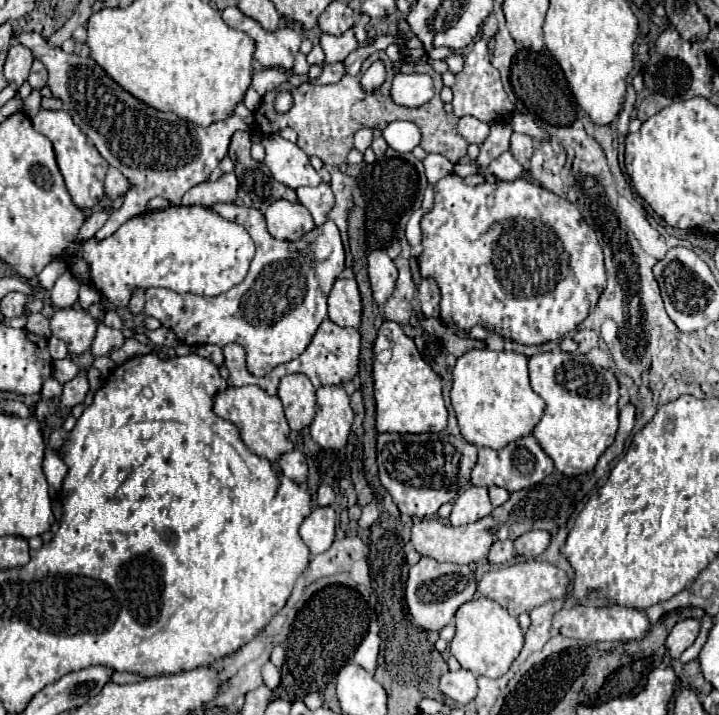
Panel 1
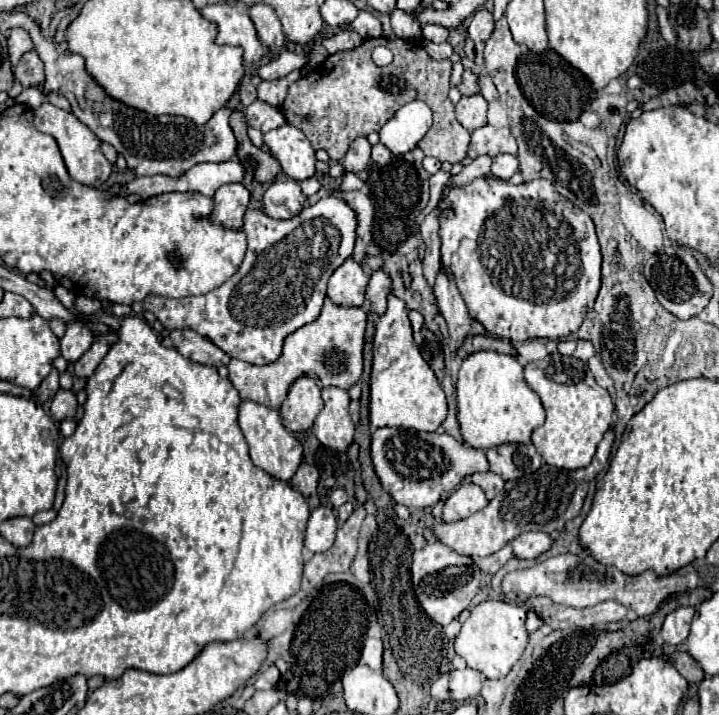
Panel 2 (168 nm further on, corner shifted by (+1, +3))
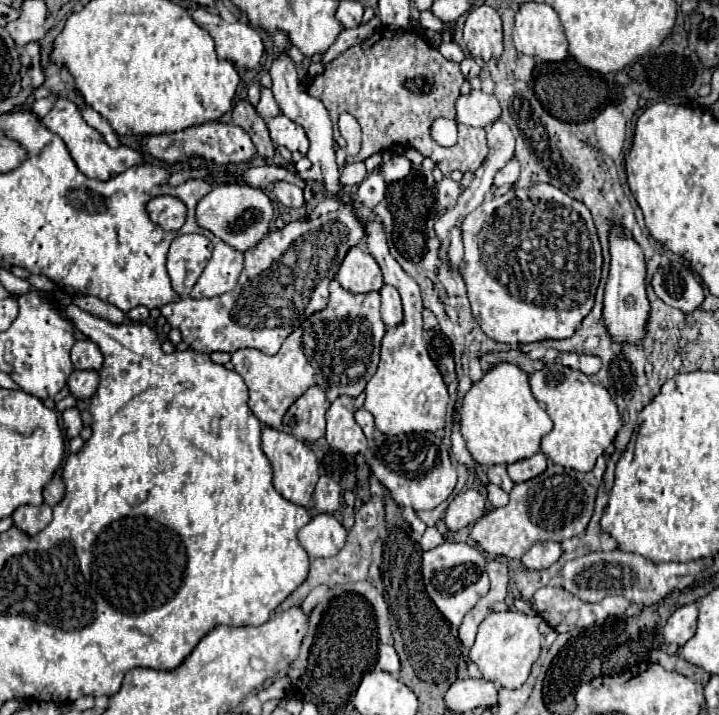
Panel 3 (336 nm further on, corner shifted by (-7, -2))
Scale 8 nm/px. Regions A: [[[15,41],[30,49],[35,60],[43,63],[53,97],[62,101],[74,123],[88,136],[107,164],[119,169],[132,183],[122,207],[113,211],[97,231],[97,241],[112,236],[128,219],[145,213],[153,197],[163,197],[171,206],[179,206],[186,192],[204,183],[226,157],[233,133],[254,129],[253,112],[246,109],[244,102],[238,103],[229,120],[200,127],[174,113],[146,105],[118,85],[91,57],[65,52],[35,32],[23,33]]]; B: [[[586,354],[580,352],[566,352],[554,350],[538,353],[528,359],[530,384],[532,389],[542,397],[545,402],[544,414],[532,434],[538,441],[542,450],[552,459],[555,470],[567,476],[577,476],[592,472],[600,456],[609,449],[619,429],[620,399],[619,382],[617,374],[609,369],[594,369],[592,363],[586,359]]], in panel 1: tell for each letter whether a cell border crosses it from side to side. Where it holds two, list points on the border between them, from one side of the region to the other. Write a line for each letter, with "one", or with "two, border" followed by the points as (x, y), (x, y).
A: one
B: one

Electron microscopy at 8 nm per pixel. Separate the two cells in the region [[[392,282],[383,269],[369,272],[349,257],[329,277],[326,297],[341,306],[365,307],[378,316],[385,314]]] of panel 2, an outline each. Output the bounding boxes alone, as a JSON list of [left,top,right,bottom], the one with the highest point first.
[[326,257,370,307],[366,269,392,316]]

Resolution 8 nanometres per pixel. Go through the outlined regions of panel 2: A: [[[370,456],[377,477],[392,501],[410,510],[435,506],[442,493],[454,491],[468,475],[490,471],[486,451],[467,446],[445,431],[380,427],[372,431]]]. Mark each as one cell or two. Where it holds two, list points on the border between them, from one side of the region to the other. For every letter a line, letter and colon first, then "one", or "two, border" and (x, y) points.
A: one

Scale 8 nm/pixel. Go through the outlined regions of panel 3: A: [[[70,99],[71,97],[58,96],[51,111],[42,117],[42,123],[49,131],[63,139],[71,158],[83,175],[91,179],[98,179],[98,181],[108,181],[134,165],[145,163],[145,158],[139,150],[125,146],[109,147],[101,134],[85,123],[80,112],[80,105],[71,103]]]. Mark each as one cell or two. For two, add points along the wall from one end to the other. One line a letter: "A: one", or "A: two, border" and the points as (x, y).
A: one

